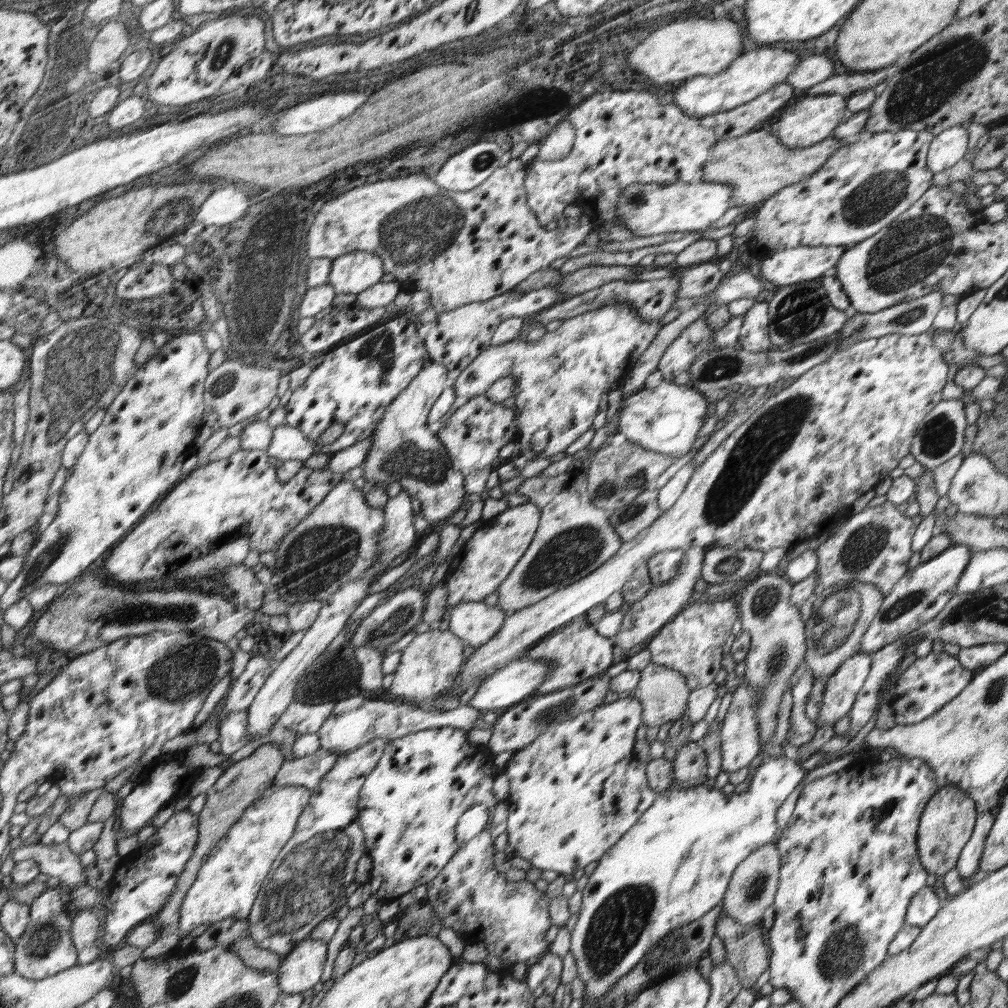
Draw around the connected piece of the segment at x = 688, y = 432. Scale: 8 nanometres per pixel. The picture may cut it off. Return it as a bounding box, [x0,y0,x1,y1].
[615,381,708,462]

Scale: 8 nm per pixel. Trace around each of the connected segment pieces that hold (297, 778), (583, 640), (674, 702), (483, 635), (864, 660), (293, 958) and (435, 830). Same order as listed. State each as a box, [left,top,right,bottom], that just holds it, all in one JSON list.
[[273,748,338,792],[528,616,615,696],[635,662,690,727],[448,601,507,645],[816,652,873,728],[278,939,327,994],[358,726,496,901]]

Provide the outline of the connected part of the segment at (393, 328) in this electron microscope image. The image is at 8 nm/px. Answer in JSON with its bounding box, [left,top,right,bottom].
[284,315,430,454]

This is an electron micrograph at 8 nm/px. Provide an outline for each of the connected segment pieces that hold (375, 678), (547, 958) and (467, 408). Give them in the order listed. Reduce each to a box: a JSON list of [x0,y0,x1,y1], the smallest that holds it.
[[354,646,383,692],[524,951,563,999],[437,394,519,477]]

